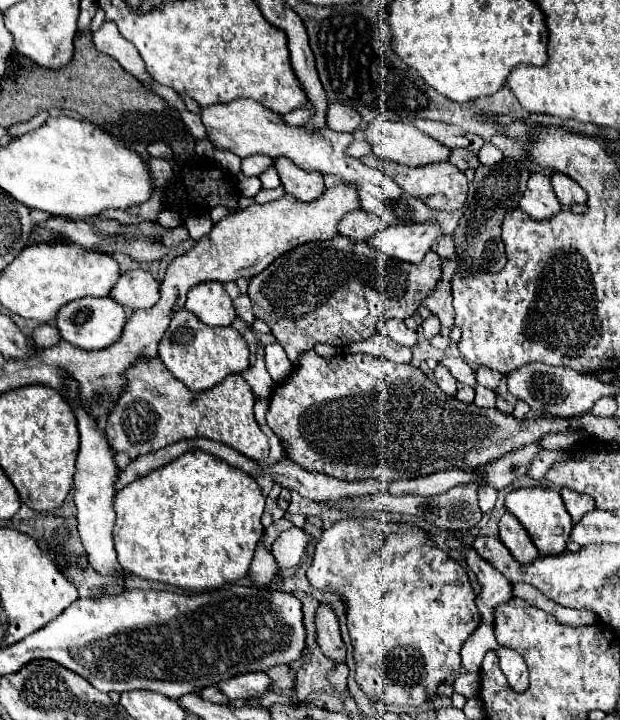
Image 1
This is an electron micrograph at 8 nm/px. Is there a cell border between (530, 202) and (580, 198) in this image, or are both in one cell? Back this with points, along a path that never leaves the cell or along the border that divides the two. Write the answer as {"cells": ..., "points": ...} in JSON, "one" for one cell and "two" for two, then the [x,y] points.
{"cells":"two","points":[[550,173],[551,183],[554,192],[556,193],[556,196],[558,197],[558,200],[560,201],[560,204],[564,207],[564,209]]}

